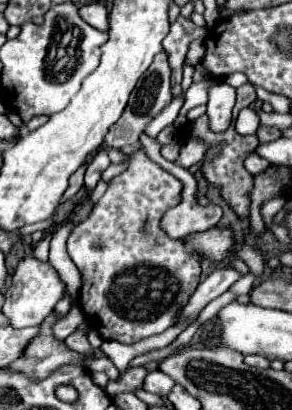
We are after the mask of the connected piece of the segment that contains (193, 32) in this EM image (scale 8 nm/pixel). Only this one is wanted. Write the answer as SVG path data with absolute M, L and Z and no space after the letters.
M179 16L171 24L171 30L163 40L163 48L169 54L169 66L173 70L173 74L171 74L171 94L173 94L173 98L179 98L183 94L183 90L181 90L181 72L183 72L183 62L185 62L187 48L193 40L203 38L205 34L207 34L205 28L195 26L185 16Z

